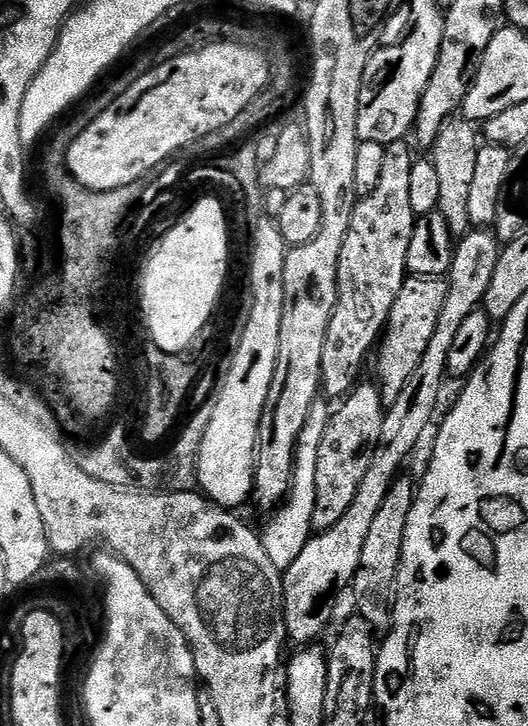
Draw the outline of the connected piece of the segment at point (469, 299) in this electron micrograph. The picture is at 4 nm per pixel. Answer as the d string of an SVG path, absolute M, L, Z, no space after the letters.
M470 230L455 241L452 253L452 265L446 277L448 289L446 302L442 302L442 314L438 314L438 326L434 326L434 338L418 362L418 370L410 374L410 382L402 386L402 394L394 403L387 405L382 422L382 438L374 450L370 470L362 477L362 486L354 503L342 514L339 522L334 522L330 530L313 535L302 546L302 554L282 573L284 581L284 621L288 631L287 639L296 646L308 646L324 632L324 627L332 620L332 603L340 591L351 585L354 574L362 562L362 546L370 534L370 526L378 515L390 486L401 475L408 455L416 448L416 443L424 436L432 415L436 412L436 403L440 400L440 387L446 381L450 345L458 334L462 322L470 318L484 303L484 295L494 279L494 269L498 266L501 241L488 230Z

